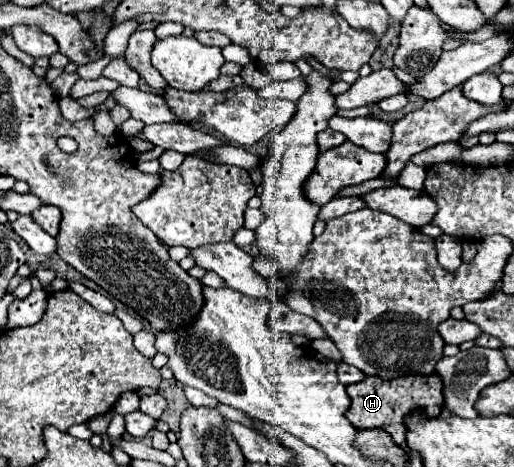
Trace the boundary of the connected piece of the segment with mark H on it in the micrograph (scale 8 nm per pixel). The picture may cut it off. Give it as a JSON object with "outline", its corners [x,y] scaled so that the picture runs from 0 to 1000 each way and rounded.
{"outline":[[[850,799],[842,803],[788,803],[788,807],[772,807],[772,812],[741,812],[741,807],[710,807],[706,816],[698,820],[687,820],[687,824],[675,824],[675,842],[683,850],[683,872],[675,880],[675,897],[695,914],[695,919],[706,919],[706,914],[745,914],[749,923],[757,923],[757,931],[768,940],[768,949],[776,949],[776,957],[784,957],[792,966],[792,953],[788,953],[788,919],[780,919],[784,910],[784,893],[815,872],[827,872],[831,889],[835,893],[850,893],[862,876],[862,816]]]}

